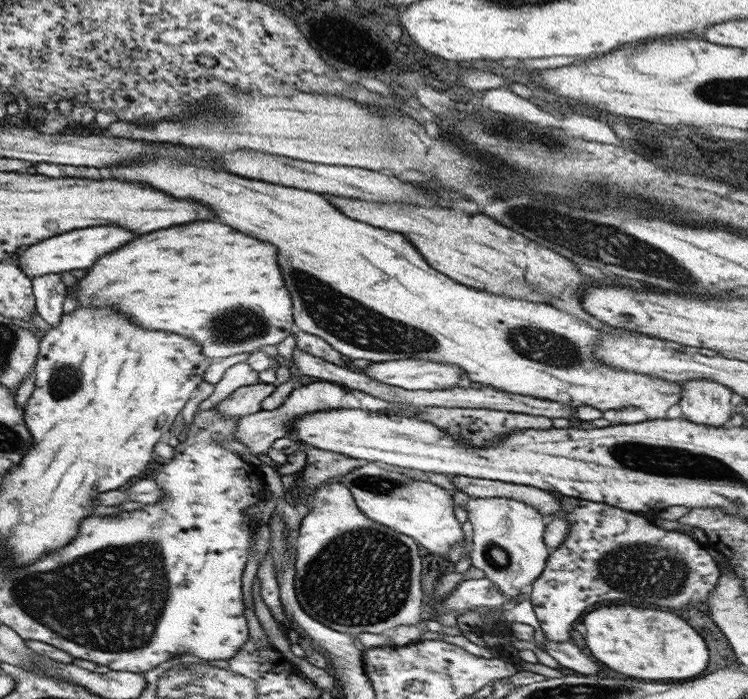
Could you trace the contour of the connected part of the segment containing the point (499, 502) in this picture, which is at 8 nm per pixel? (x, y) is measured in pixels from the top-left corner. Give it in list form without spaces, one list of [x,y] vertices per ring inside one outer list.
[[[468,498],[463,505],[463,510],[468,514],[468,520],[472,526],[470,564],[483,571],[484,577],[488,578],[497,588],[507,596],[515,595],[528,590],[530,584],[543,570],[549,552],[542,541],[542,534],[546,527],[547,519],[529,504],[507,500],[507,498]]]

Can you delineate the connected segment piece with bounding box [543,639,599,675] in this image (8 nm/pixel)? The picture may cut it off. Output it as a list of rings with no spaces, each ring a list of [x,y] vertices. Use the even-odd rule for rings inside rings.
[[[545,639],[543,644],[543,651],[559,666],[563,666],[569,670],[573,670],[581,675],[595,675],[599,666],[589,660],[585,654],[579,652],[579,648],[572,644],[572,642],[553,642]]]

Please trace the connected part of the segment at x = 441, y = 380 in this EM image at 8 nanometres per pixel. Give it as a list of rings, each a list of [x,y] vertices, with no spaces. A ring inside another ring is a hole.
[[[411,357],[373,363],[359,372],[371,380],[403,390],[446,390],[467,384],[463,372],[453,364],[411,360]]]

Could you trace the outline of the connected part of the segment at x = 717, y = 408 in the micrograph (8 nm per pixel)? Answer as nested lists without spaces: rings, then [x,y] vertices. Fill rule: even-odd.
[[[689,380],[681,383],[679,406],[687,422],[721,428],[731,414],[731,392],[711,380]]]

